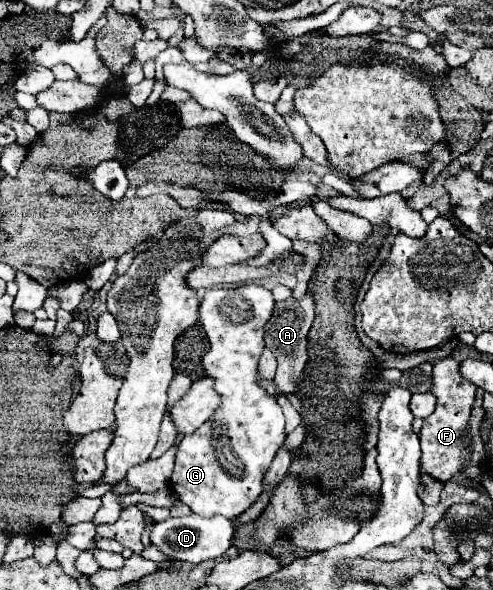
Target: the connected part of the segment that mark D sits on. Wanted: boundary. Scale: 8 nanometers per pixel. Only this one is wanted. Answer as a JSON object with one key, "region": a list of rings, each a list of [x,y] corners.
{"region":[[[190,514],[190,516],[182,516],[182,518],[170,516],[164,522],[156,522],[152,526],[152,532],[150,532],[150,542],[170,560],[198,564],[198,562],[204,562],[204,560],[220,558],[228,550],[232,536],[234,536],[232,520],[228,520],[224,516],[202,518],[198,514]]]}

